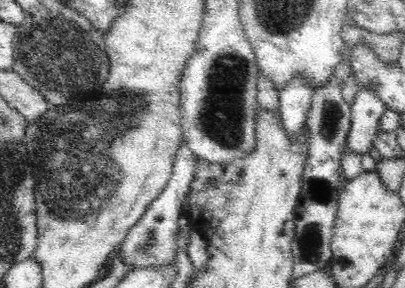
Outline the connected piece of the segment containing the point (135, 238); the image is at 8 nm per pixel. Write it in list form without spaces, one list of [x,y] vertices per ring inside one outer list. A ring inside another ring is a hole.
[[[182,138],[176,152],[173,173],[168,184],[162,189],[157,198],[146,207],[145,215],[138,220],[138,224],[134,228],[130,228],[126,238],[118,247],[124,263],[130,267],[130,270],[177,262],[177,238],[175,238],[175,235],[179,230],[179,219],[183,216],[183,204],[189,194],[196,164],[197,159],[187,147],[187,142]]]

